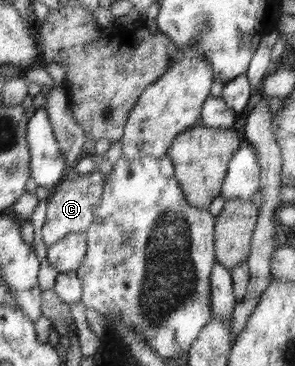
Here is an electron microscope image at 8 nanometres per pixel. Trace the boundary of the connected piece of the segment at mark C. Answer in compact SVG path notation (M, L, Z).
M95 168L90 173L81 174L72 169L56 188L58 192L51 194L45 207L45 219L41 226L41 238L48 249L54 243L70 233L85 233L96 220L100 208L107 175Z

